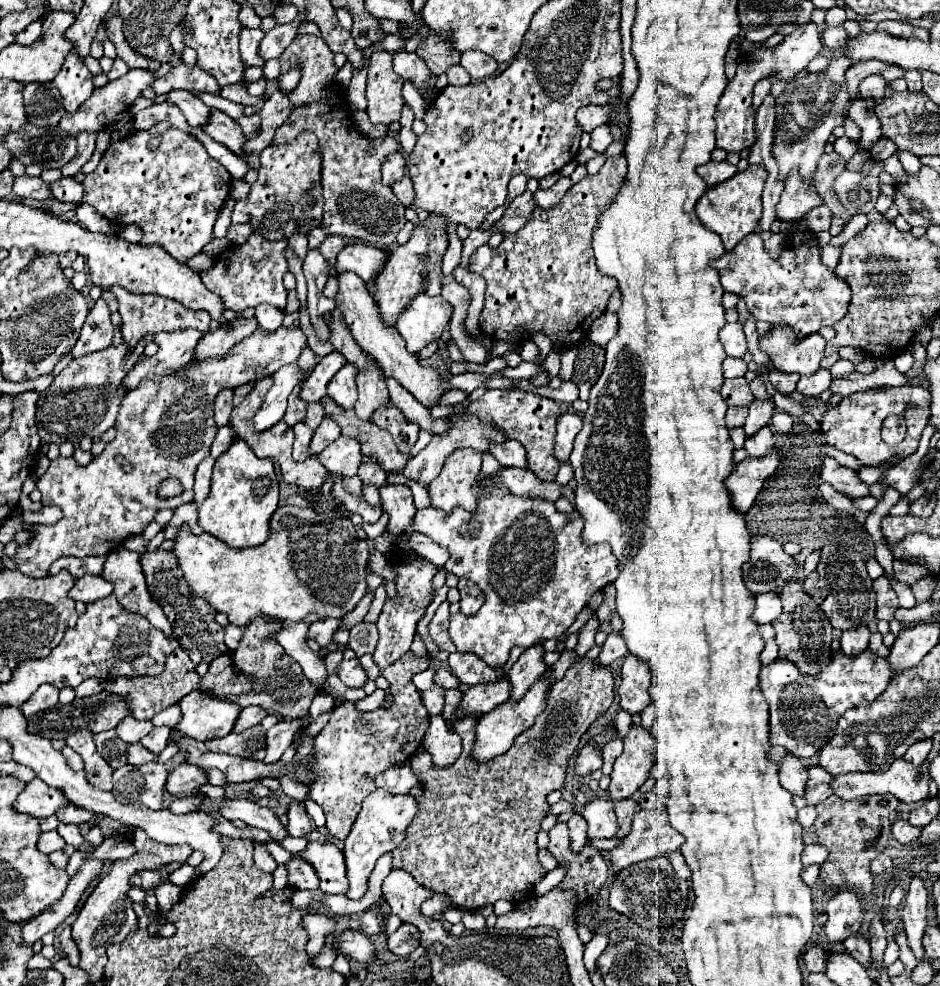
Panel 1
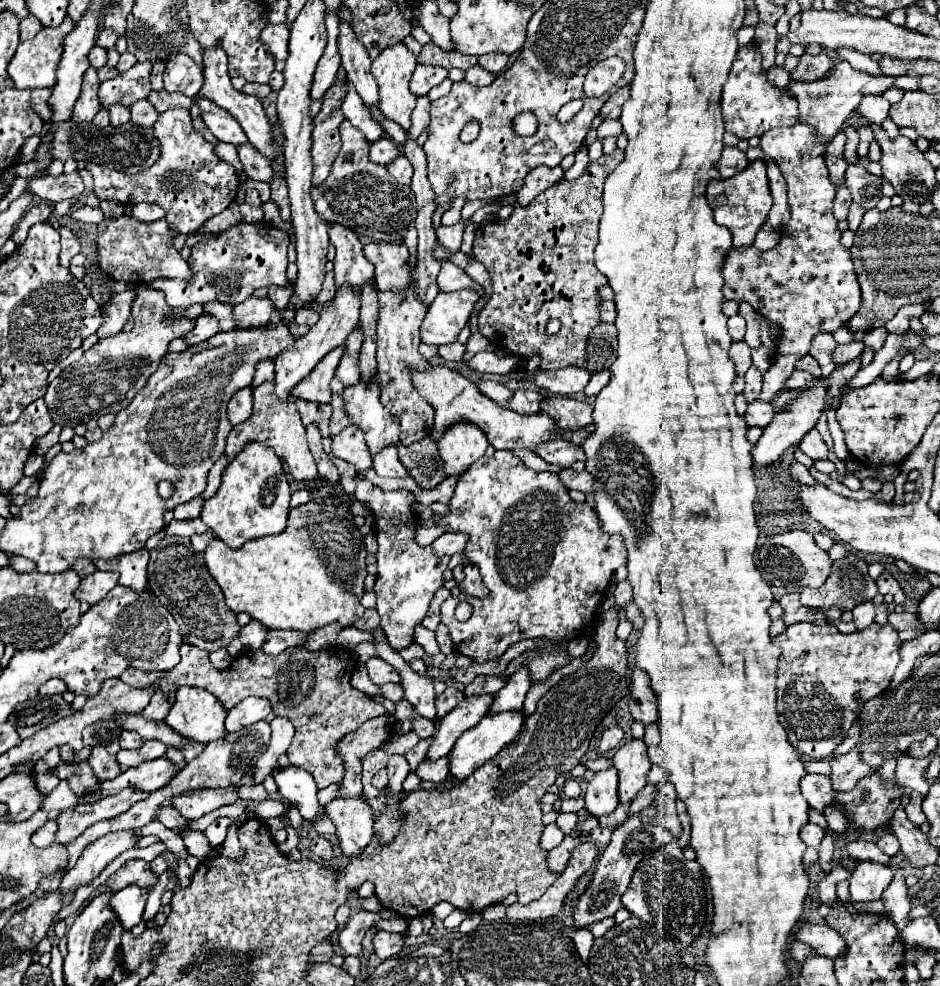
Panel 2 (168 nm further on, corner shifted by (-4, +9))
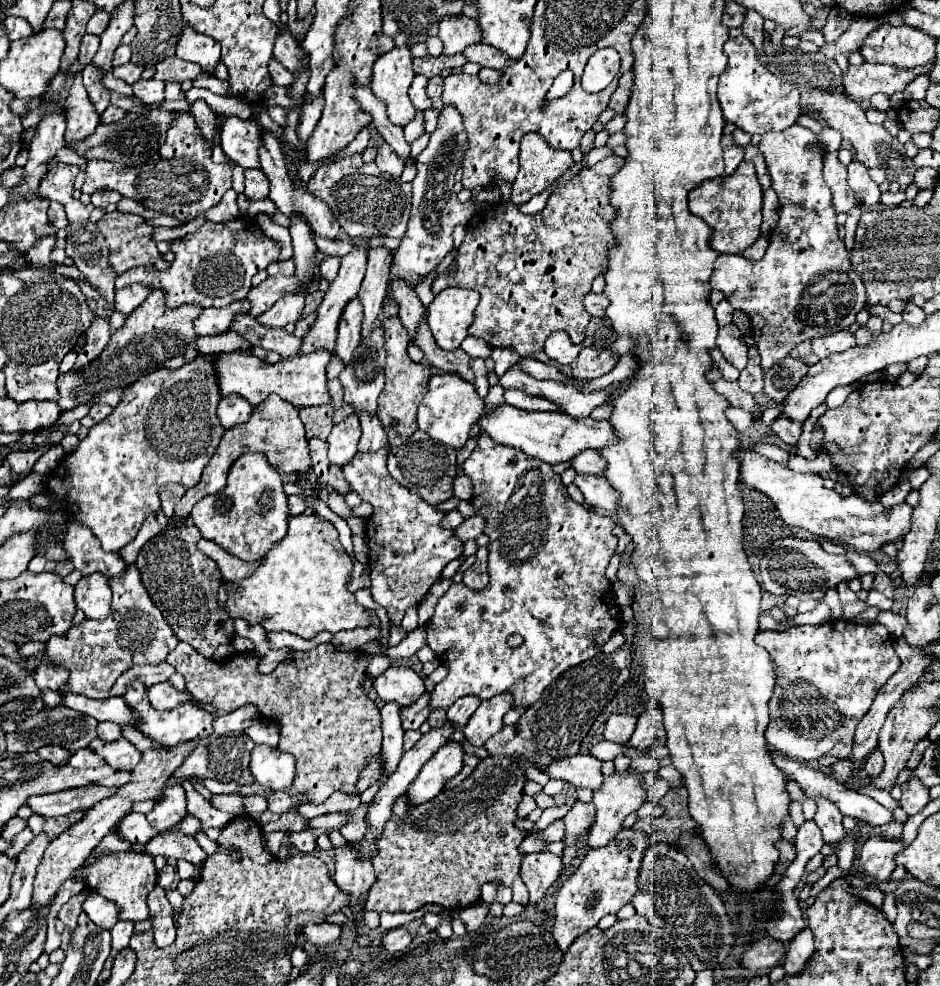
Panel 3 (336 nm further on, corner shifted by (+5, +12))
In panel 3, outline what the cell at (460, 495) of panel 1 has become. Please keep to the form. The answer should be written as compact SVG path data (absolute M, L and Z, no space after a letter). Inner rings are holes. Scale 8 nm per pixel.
M434 373L430 377L428 391L418 407L418 427L426 431L434 441L460 449L470 439L470 427L482 411L484 401L478 397L472 383L466 383L454 373Z

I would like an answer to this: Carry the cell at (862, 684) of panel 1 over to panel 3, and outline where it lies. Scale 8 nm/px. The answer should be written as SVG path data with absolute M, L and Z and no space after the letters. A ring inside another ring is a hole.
M828 621L822 625L798 625L781 633L760 630L755 642L770 653L776 667L776 687L770 699L770 723L766 729L768 747L794 757L800 763L824 755L850 759L858 719L866 715L874 695L900 667L900 659L894 653L892 637L886 627L880 623L856 625L852 621Z

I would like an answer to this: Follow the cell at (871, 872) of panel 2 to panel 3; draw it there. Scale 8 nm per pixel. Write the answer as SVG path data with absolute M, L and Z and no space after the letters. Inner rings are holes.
M874 835L862 845L856 863L866 879L874 883L882 883L882 881L888 881L892 871L896 869L894 857L902 849L904 849L902 841L892 841L892 839Z

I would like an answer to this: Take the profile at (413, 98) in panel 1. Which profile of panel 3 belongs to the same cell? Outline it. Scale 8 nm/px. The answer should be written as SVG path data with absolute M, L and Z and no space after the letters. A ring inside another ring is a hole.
M418 113L416 115L418 119L414 119L414 123L410 121L410 125L406 125L404 127L404 135L406 135L406 139L412 143L412 141L416 141L420 135L424 135L424 121L422 121L422 113Z

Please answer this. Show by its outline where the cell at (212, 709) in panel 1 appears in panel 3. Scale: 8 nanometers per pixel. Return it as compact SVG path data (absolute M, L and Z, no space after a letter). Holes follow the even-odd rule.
M138 681L130 683L130 687L126 687L126 693L122 695L122 699L126 701L128 707L134 707L134 711L138 711L138 719L142 719L142 727L138 727L138 731L142 731L146 737L150 737L154 743L158 743L162 747L174 747L178 743L202 739L212 733L214 717L208 711L204 711L192 703L178 705L172 711L158 711L158 709L150 707L150 701L146 699L146 687Z

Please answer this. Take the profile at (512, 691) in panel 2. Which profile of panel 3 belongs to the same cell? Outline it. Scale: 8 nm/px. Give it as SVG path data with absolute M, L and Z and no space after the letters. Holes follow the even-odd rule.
M508 693L496 695L494 699L480 703L476 713L470 717L468 725L462 729L466 739L474 747L482 747L494 733L498 733L504 727L502 717L512 709L510 703L512 699Z

